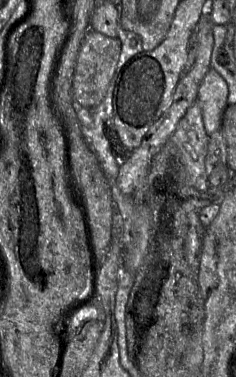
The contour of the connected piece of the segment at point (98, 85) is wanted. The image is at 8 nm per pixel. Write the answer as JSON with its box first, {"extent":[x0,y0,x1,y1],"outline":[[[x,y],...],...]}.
{"extent":[72,29,121,109],"outline":[[[92,29],[85,33],[72,82],[72,96],[76,104],[93,109],[101,103],[114,76],[120,52],[121,43],[117,37],[108,37]]]}

